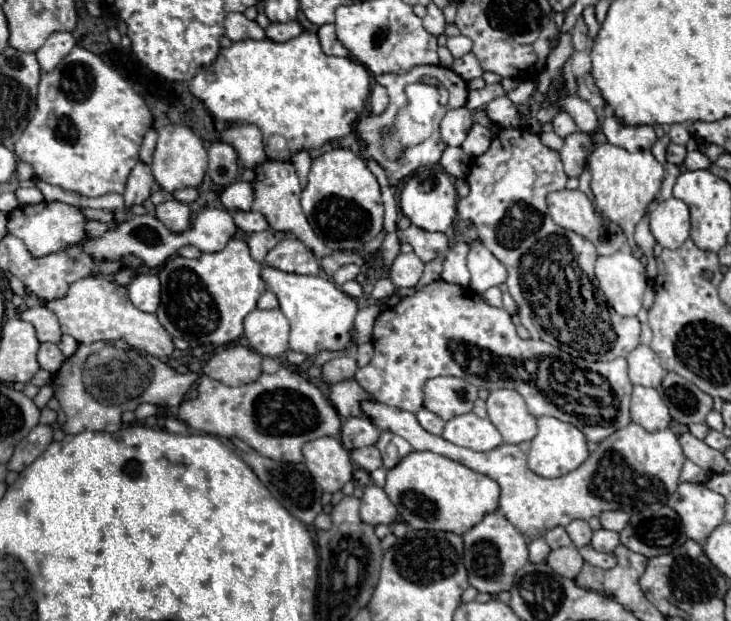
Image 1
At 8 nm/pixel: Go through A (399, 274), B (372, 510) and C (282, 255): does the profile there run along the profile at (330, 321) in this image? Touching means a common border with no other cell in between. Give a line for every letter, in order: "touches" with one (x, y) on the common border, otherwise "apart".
A: apart
B: apart
C: touches (291, 272)

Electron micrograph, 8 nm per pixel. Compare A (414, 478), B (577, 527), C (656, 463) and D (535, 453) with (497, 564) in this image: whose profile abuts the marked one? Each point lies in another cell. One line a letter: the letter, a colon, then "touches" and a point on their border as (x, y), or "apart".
A: touches (479, 521)
B: apart
C: touches (513, 525)
D: apart

